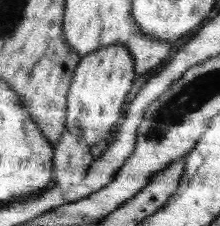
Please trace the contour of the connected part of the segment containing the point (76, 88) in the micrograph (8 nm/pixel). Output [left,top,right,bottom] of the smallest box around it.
[65,43,135,148]

